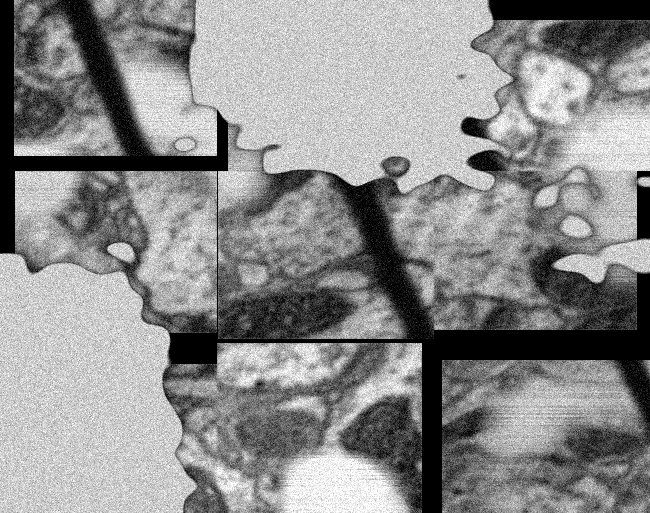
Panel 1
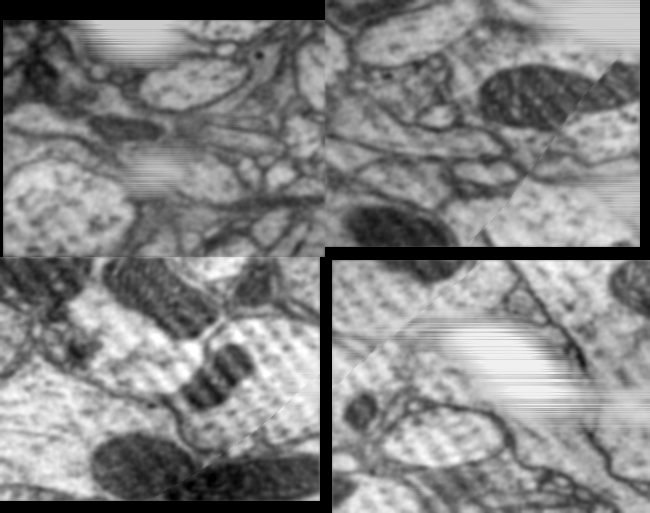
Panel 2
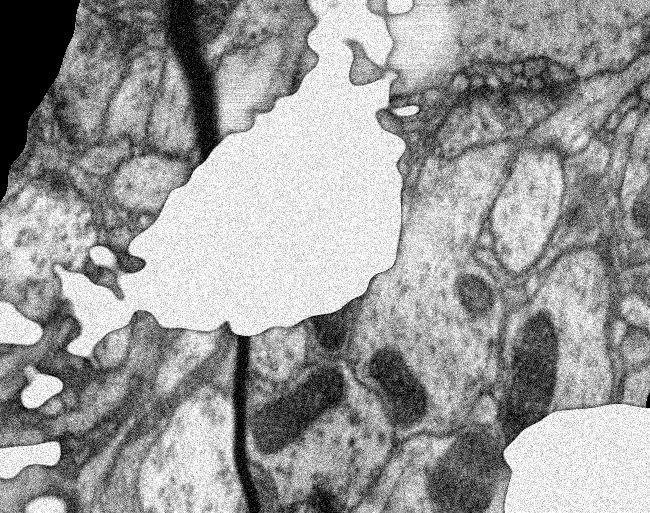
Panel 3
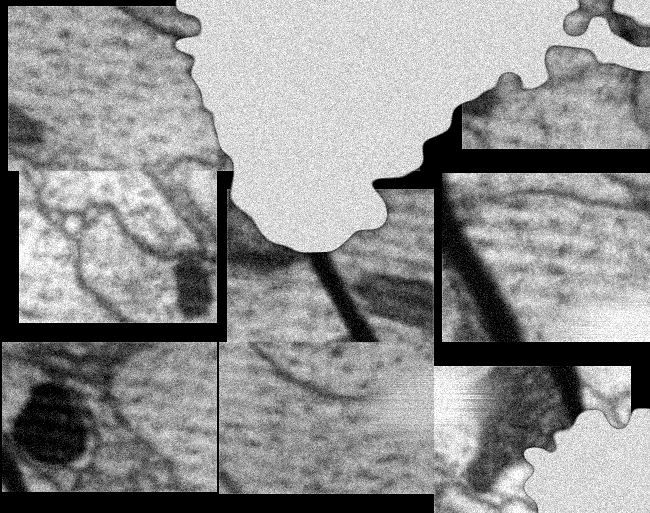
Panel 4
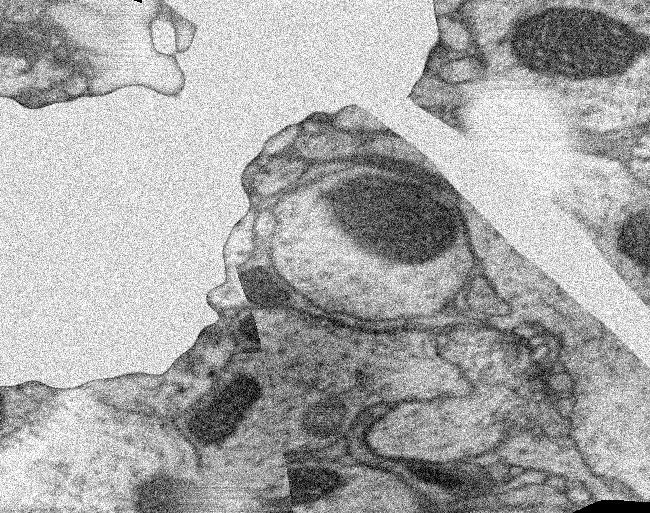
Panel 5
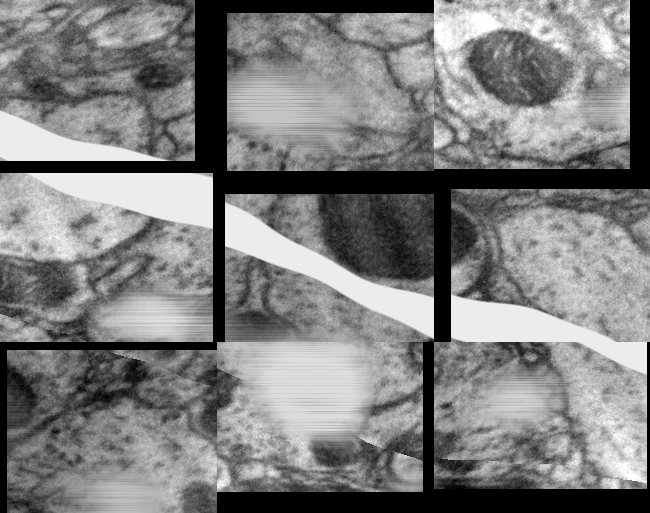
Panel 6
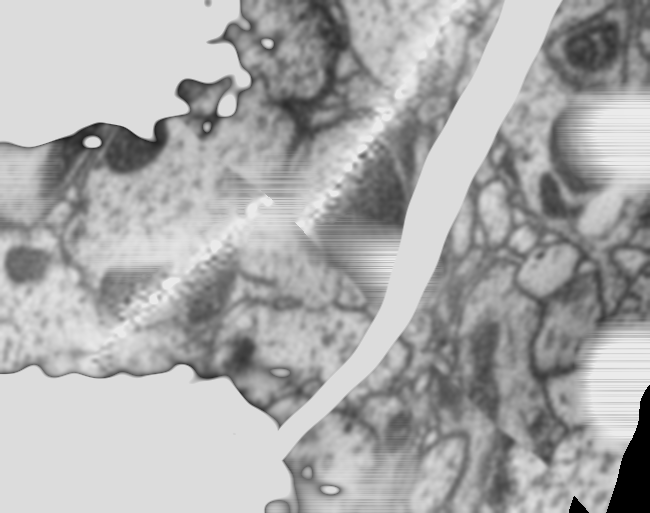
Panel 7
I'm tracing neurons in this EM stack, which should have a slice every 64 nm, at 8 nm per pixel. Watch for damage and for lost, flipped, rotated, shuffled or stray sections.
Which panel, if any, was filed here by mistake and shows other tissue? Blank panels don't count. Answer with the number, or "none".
4

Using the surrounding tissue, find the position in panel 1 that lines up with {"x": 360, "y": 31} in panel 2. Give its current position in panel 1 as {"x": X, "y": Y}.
{"x": 597, "y": 58}

